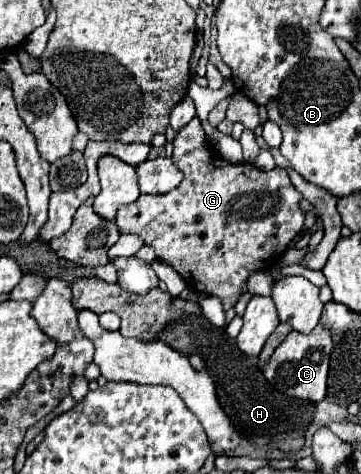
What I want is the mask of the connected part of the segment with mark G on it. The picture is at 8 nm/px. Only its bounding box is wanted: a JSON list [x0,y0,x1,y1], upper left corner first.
[115,116,305,310]

